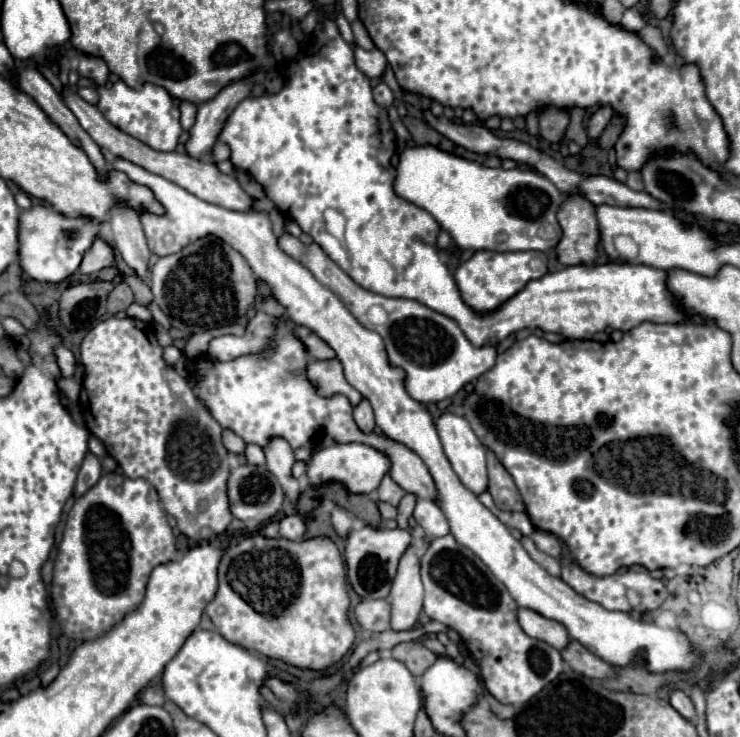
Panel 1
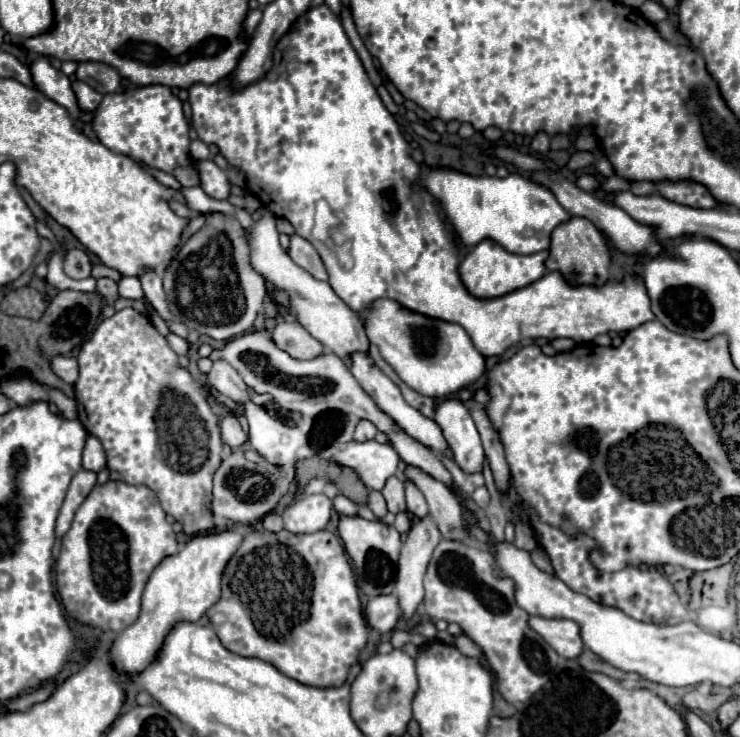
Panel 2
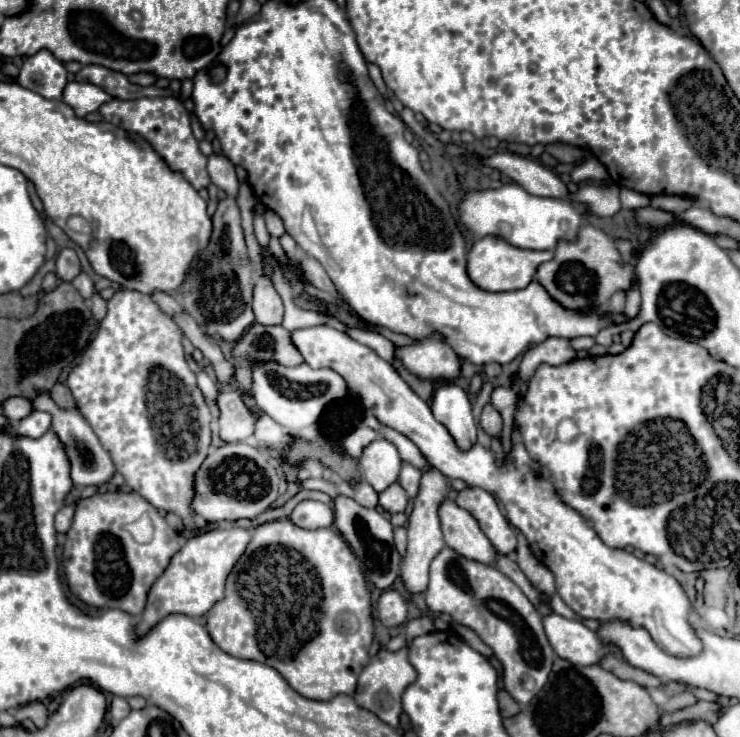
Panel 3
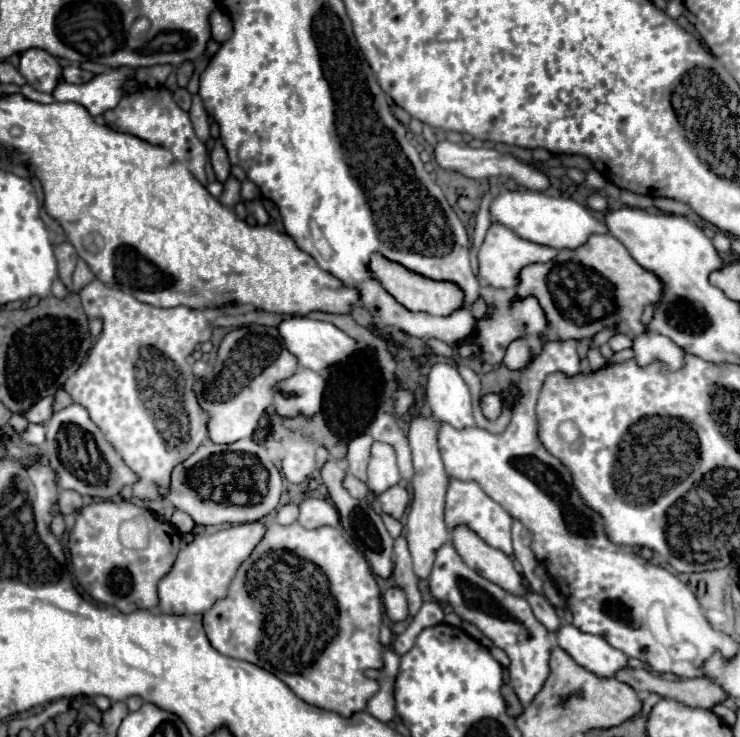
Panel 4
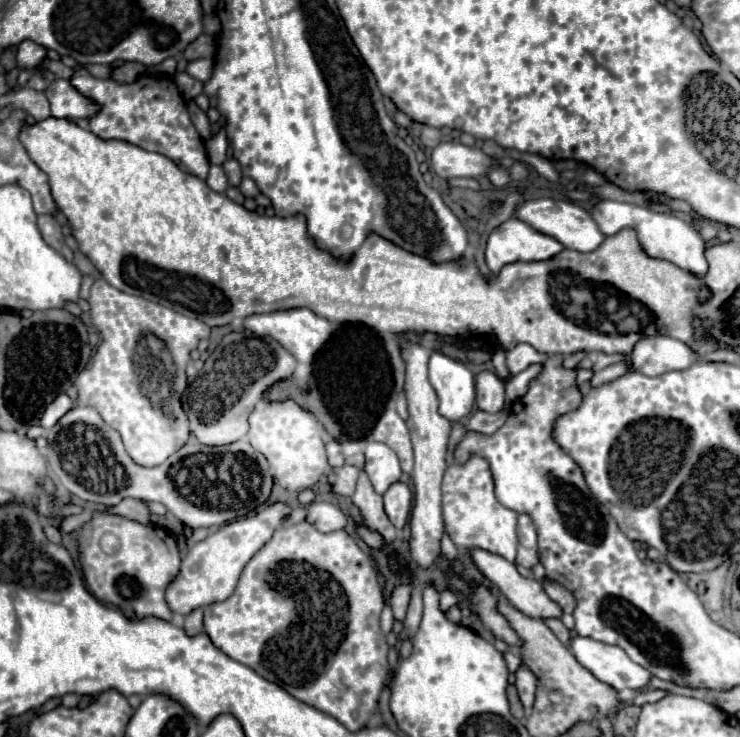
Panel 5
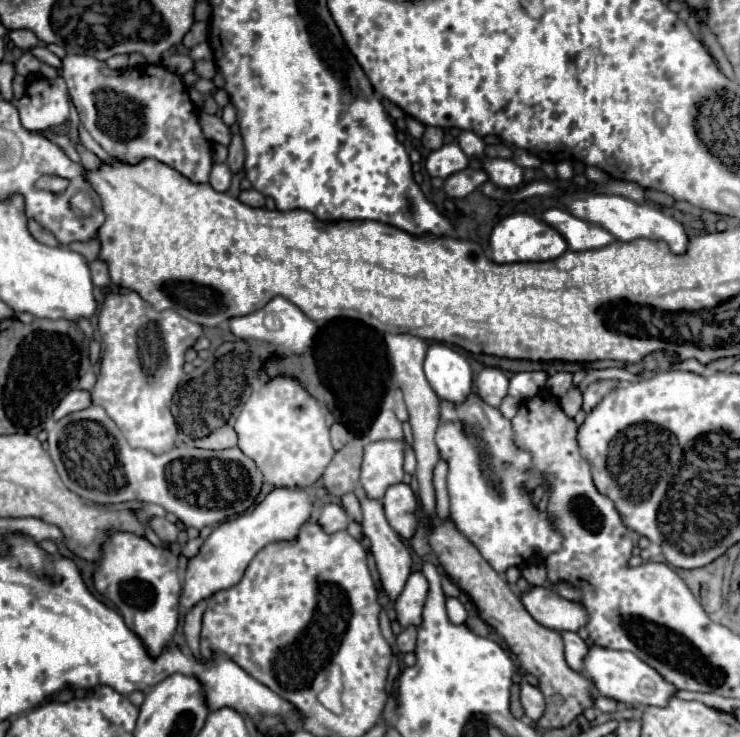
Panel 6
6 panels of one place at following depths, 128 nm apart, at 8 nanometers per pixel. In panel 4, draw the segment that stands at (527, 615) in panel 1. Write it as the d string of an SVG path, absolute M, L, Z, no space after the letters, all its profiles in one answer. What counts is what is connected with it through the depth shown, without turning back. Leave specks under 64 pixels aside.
M566 624L556 632L556 642L574 658L576 664L600 678L614 678L620 670L630 668L628 656L622 650L612 648L600 636L580 632L572 624Z

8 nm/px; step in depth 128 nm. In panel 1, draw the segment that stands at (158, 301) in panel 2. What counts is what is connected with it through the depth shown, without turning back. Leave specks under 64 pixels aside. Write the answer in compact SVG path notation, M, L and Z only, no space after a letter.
M114 208L110 216L110 226L114 232L116 248L120 250L124 262L142 278L148 276L148 260L150 260L150 248L144 238L144 230L140 224L140 218L136 212L128 208Z

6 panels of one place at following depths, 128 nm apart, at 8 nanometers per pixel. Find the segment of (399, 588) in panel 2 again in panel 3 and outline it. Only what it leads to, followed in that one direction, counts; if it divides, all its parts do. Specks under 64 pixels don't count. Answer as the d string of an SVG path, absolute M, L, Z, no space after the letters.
M432 466L426 472L422 472L420 490L418 490L418 496L414 498L414 508L412 508L412 514L408 518L408 550L406 550L406 558L402 562L402 580L410 592L426 590L430 562L444 548L444 536L440 530L440 518L438 518L440 504L444 500L448 500L454 492L464 490L464 488L466 488L466 484L462 480L448 478Z

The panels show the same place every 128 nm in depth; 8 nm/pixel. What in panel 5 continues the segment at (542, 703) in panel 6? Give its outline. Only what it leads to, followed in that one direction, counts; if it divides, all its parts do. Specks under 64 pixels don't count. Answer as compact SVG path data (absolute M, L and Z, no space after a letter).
M522 666L516 672L516 688L518 688L524 708L530 710L534 706L534 696L536 696L536 678L532 676L532 672L526 666Z

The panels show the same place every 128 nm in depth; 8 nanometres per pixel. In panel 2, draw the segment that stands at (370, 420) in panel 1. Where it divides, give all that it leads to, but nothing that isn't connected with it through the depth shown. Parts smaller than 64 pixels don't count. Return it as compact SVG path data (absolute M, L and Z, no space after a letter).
M360 420L358 426L356 426L356 430L354 430L354 440L356 440L356 442L374 440L376 434L378 434L378 430L376 430L376 426L374 426L372 422L368 422L368 420Z

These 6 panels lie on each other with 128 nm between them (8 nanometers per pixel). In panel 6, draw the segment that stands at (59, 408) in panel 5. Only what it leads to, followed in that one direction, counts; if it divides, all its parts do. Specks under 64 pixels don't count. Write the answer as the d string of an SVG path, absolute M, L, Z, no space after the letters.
M72 390L68 392L68 396L64 396L64 400L56 406L56 412L54 412L54 418L60 420L72 412L78 412L78 410L84 410L92 404L92 396L88 390Z

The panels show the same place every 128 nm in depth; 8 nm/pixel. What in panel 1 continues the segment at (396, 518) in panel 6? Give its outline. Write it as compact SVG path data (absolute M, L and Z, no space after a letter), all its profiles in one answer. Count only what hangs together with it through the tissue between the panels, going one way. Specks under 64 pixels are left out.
M386 474L384 478L382 478L382 482L380 482L380 486L378 486L378 498L380 500L384 500L384 502L388 502L388 504L392 504L392 506L398 506L400 504L400 500L404 498L404 490Z

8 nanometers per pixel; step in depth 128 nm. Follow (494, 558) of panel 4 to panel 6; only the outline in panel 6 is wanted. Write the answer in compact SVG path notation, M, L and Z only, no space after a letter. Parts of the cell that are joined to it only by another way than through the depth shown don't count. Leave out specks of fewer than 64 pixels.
M536 586L522 596L524 608L542 626L556 632L578 632L588 624L588 612L582 604L558 596L550 588Z

